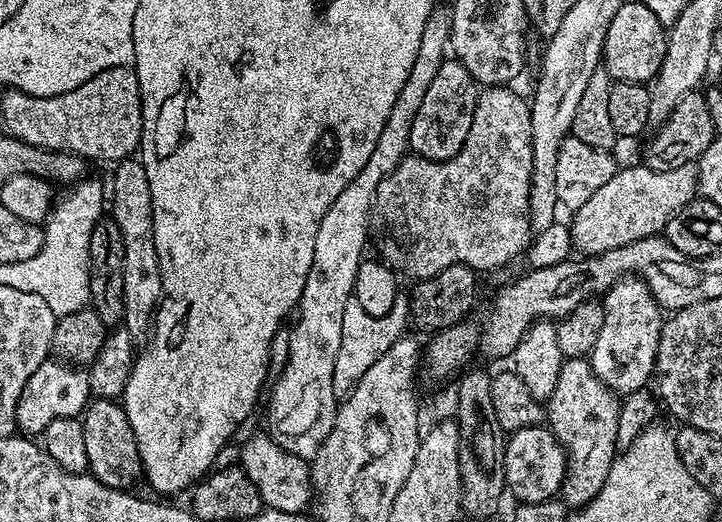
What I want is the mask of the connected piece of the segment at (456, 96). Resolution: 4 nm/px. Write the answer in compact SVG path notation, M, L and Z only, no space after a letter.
M446 58L442 66L438 66L438 74L430 82L426 94L422 97L422 106L418 106L418 114L414 114L414 122L410 126L409 149L415 155L427 160L449 160L462 150L466 138L470 134L470 126L474 122L474 110L478 106L482 88L460 60Z

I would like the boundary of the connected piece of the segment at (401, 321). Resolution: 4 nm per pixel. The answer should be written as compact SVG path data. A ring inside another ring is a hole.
M349 298L346 302L346 314L342 314L342 344L338 346L338 358L334 362L334 390L337 397L343 398L355 388L356 384L394 346L394 342L405 335L406 326L409 327L409 305L404 302L398 302L390 310L390 314L381 316L371 316L358 306L355 298Z

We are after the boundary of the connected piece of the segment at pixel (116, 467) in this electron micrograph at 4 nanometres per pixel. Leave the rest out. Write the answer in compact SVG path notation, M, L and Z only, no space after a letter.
M96 398L91 401L82 413L86 430L86 458L88 472L98 482L111 488L131 489L132 483L144 475L144 463L138 454L138 442L126 418L123 403L112 398Z

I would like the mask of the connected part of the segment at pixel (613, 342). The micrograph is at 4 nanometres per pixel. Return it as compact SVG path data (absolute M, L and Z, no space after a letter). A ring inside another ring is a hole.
M625 278L603 293L604 317L598 342L590 353L592 373L610 391L627 397L643 389L653 379L658 354L658 338L662 323L662 309L647 284L639 278Z

